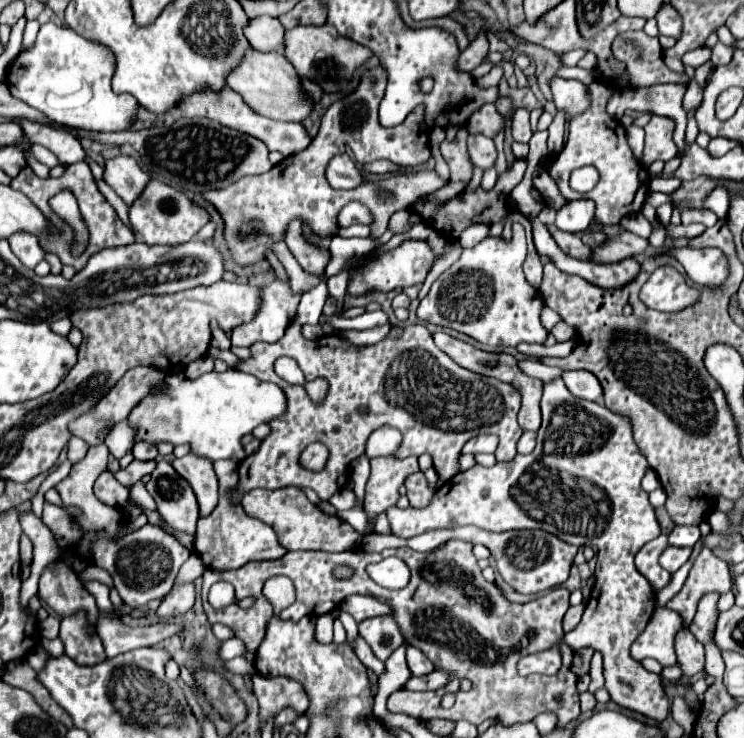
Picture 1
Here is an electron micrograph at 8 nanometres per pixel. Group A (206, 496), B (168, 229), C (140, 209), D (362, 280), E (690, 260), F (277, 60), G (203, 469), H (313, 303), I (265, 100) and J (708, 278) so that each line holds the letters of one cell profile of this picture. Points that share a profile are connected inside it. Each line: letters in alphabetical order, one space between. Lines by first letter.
A G
B C
D
E J
F I
H

